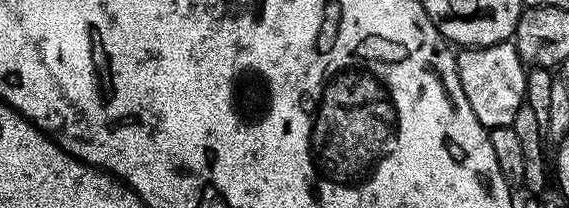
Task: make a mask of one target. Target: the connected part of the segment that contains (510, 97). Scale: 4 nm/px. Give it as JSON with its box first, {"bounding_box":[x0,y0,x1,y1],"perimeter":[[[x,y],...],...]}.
{"bounding_box":[456,42,528,130],"perimeter":[[[505,42],[485,48],[461,47],[456,52],[456,69],[466,102],[470,102],[470,110],[474,110],[474,118],[478,118],[478,122],[489,130],[511,128],[518,110],[526,104],[528,76],[515,43]]]}

